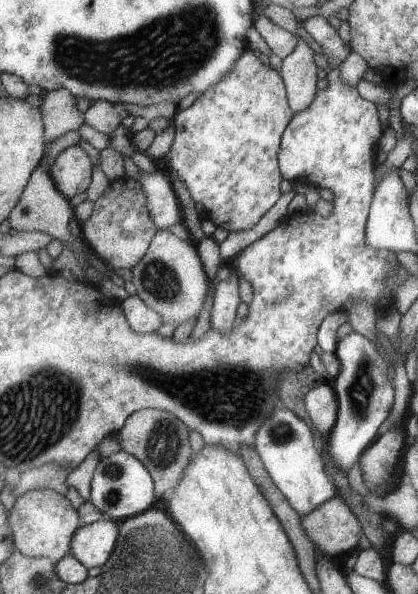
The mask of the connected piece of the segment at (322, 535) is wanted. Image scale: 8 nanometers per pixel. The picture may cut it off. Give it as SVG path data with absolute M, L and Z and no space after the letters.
M339 496L302 517L302 524L315 547L328 558L358 550L358 540L364 534L356 514Z

